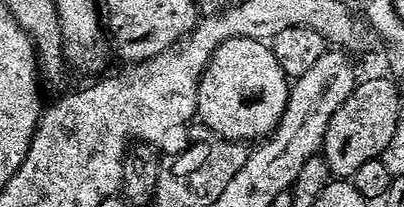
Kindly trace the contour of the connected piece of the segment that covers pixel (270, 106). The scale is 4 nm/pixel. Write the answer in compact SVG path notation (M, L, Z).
M247 36L228 38L210 55L206 69L198 83L198 111L197 119L207 124L209 131L215 136L223 136L225 140L239 142L261 141L277 128L280 118L284 114L284 106L290 97L291 81L286 71L276 62L276 54L269 43L253 40Z

